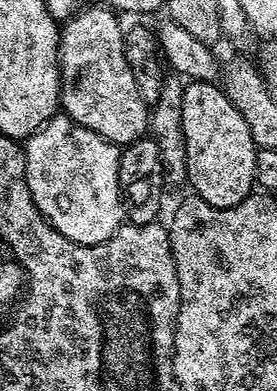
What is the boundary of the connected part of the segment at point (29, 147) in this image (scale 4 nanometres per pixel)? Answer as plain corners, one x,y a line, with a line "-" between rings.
55,113
53,117
45,125
39,127
33,135
25,140
24,150
26,153
26,184
30,190
30,196
34,198
34,203
40,209
42,218
46,219
60,233
64,233
64,237
68,237
68,241
76,241
80,245
96,245
103,243
106,239
113,237
114,232
124,223
124,196
122,186
118,180
118,156
119,148
113,143
109,143
104,137
100,137
96,132
88,130
86,127
77,126
73,119
65,113

